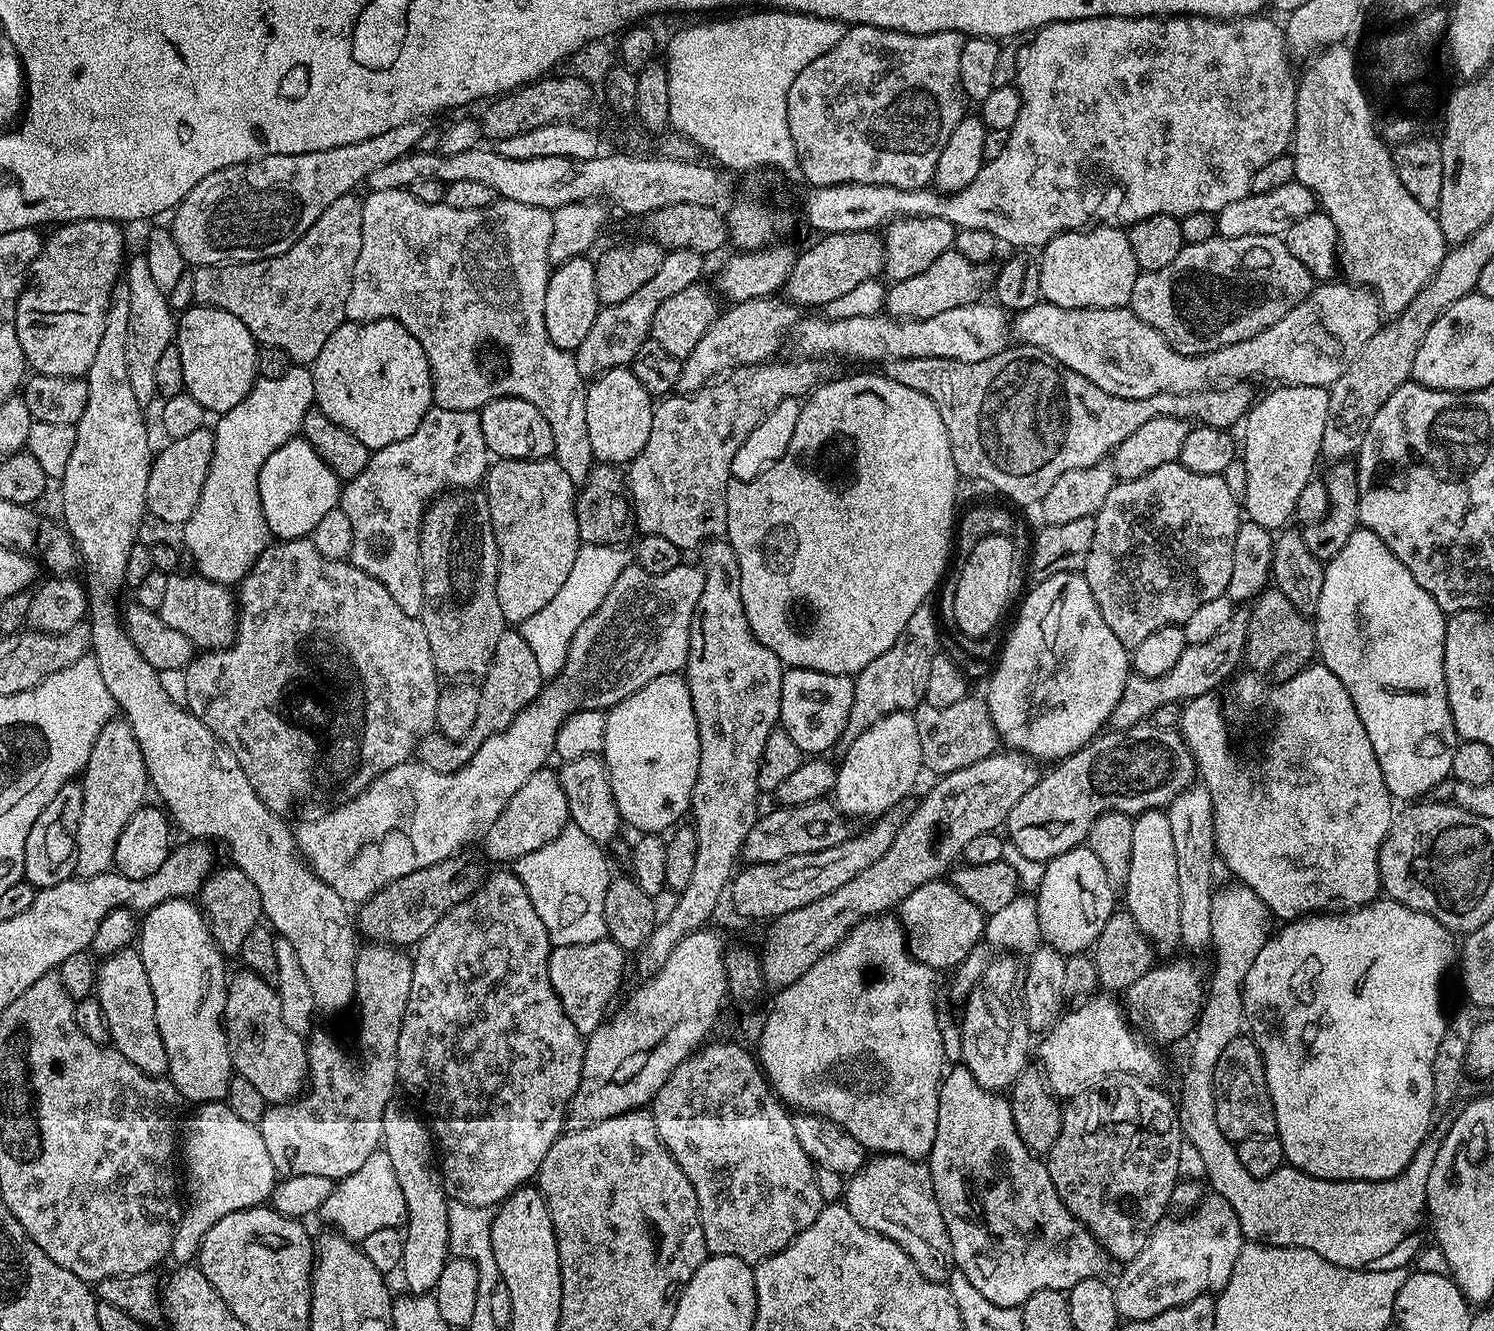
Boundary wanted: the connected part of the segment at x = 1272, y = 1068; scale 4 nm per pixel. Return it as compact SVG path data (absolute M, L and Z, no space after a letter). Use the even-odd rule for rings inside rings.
M1377 898L1370 904L1364 904L1360 908L1341 911L1339 914L1313 914L1299 920L1294 920L1283 925L1280 933L1273 935L1264 943L1262 950L1258 950L1258 958L1254 958L1254 966L1250 966L1250 974L1246 974L1244 983L1244 1019L1247 1031L1250 1033L1253 1042L1258 1046L1262 1054L1262 1062L1266 1070L1266 1082L1270 1090L1270 1098L1276 1115L1276 1135L1282 1142L1285 1161L1291 1167L1304 1172L1307 1176L1313 1176L1319 1180L1393 1180L1395 1176L1404 1176L1407 1173L1408 1163L1416 1156L1420 1143L1428 1136L1432 1128L1432 1108L1437 1107L1434 1096L1434 1054L1438 1054L1438 1042L1442 1042L1444 1033L1449 1031L1450 1024L1444 1021L1444 1008L1440 1005L1440 983L1444 980L1444 971L1454 964L1454 948L1452 952L1453 933L1449 932L1446 926L1442 926L1430 914L1422 914L1418 910L1410 910L1410 906L1402 906L1397 900Z

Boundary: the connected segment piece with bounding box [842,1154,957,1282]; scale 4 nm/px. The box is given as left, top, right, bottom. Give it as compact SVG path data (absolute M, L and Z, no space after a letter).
M887 1154L865 1159L864 1165L847 1177L842 1203L850 1210L854 1222L890 1238L926 1278L946 1282L957 1271L954 1246L950 1246L950 1234L946 1234L946 1222L942 1222L934 1182L924 1160Z

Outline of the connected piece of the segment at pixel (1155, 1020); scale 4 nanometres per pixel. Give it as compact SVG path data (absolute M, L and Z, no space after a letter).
M1172 960L1169 964L1157 963L1146 974L1142 974L1142 978L1138 978L1138 982L1134 982L1134 986L1130 986L1123 993L1122 1004L1126 1009L1129 1021L1137 1029L1145 1028L1149 1032L1147 1035L1157 1045L1160 1045L1180 1040L1183 1036L1188 1038L1193 1035L1196 1023L1200 1017L1200 1011L1204 1008L1205 995L1206 975L1204 976L1203 970L1192 960Z

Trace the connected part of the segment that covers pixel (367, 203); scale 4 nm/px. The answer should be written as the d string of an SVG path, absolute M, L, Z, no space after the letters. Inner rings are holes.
M407 188L378 190L377 192L369 191L367 195L363 197L364 205L362 206L362 250L358 250L358 262L354 262L354 278L350 286L350 298L346 298L347 319L357 324L364 324L367 320L396 320L402 326L406 326L406 330L410 330L410 334L414 334L414 338L418 338L419 343L426 342L426 346L430 348L430 344L434 344L434 332L440 332L440 324L436 324L436 322L438 322L438 314L442 312L442 308L454 308L454 304L478 304L478 302L480 304L482 302L490 302L490 304L530 304L530 310L528 310L530 312L530 324L520 324L520 332L528 334L528 372L524 372L524 380L520 382L516 378L516 374L514 376L506 376L508 370L512 370L512 362L510 362L506 346L496 338L490 348L484 348L484 350L474 354L476 366L484 374L492 372L492 376L490 376L492 382L488 382L484 386L484 390L466 390L464 394L462 392L448 394L448 392L440 390L438 386L432 386L433 401L437 408L462 410L463 412L476 412L487 406L489 400L497 400L500 396L512 396L513 394L518 394L518 398L522 398L526 402L534 402L534 406L538 406L538 410L542 410L542 418L546 418L546 422L550 422L550 434L554 434L554 446L556 447L554 459L560 463L562 470L566 470L566 475L570 478L572 484L577 486L585 484L594 467L594 457L590 450L590 433L586 430L586 394L588 393L586 377L578 374L575 355L562 350L558 346L554 346L550 342L550 334L546 334L546 286L550 275L550 263L547 255L554 221L551 211L538 206L522 206L522 202L501 199L497 199L496 203L478 210L454 210L454 206L446 206L444 203L418 202L418 198L414 198L414 194ZM530 360L534 360L534 380L530 378L530 372L532 372L530 370Z

